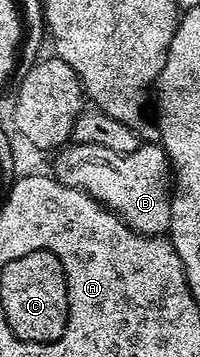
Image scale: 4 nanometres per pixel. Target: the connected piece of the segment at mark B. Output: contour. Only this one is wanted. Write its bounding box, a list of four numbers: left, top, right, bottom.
[52,142,172,236]

